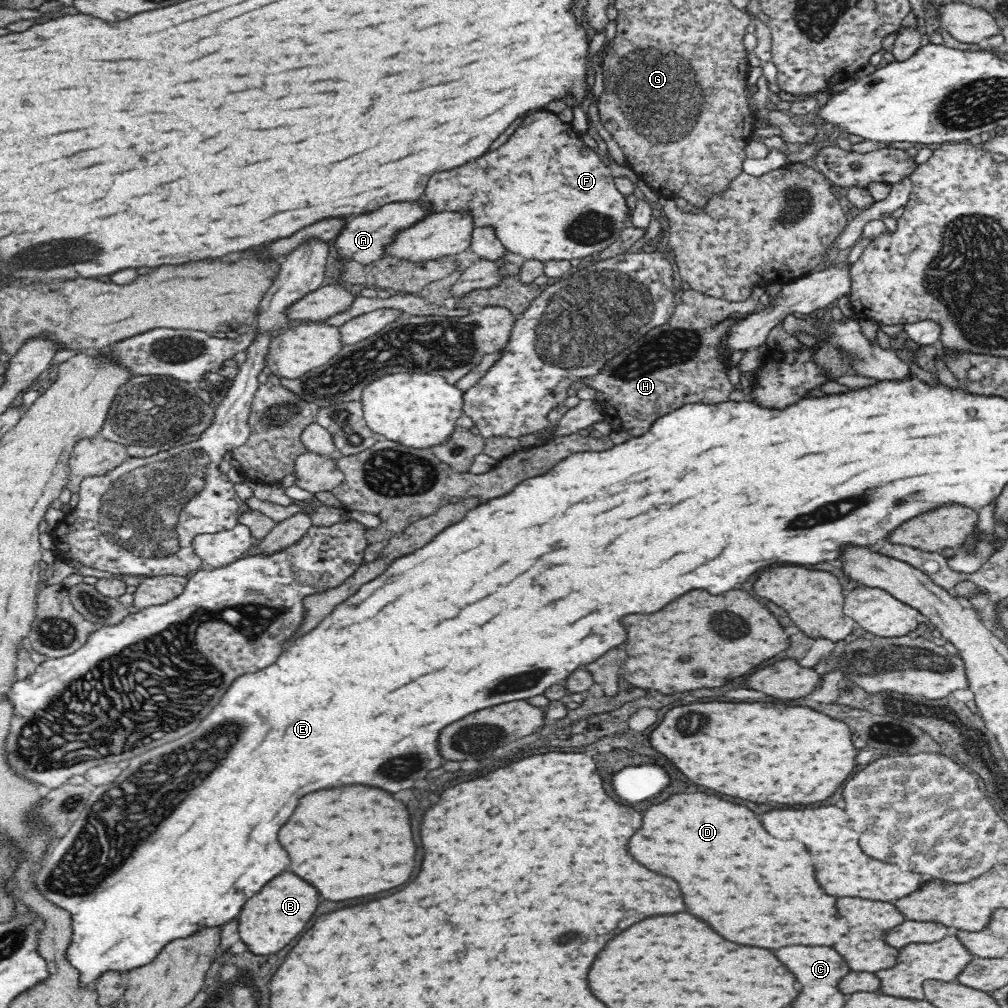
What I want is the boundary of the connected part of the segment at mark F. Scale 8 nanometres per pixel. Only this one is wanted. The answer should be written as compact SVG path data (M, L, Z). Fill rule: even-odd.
M534 112L520 122L514 136L500 148L460 168L434 174L424 196L432 204L432 213L468 213L474 219L474 227L492 227L506 250L526 260L571 261L602 252L631 224L626 197L618 192L611 174L603 155L597 148L587 147L571 123L562 122L556 113Z

